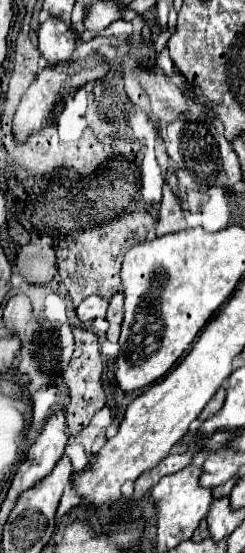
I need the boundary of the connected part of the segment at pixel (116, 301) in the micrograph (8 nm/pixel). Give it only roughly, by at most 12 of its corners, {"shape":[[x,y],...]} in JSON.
{"shape":[[123,293],[111,297],[107,339],[117,343],[123,321]]}

